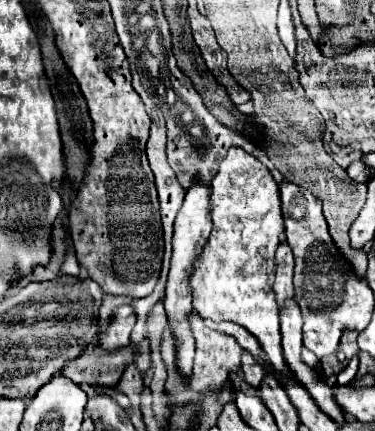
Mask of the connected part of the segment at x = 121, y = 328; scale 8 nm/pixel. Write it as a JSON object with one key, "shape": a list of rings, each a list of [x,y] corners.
{"shape":[[[120,305],[114,315],[104,323],[104,329],[98,335],[98,347],[106,353],[124,349],[130,345],[130,331],[134,327],[136,315],[130,305]]]}

